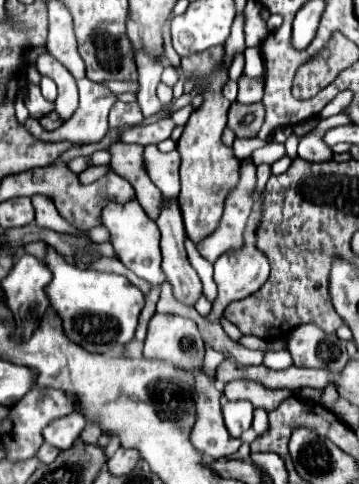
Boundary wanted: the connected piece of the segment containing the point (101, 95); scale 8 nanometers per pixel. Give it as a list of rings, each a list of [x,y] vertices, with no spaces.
[[[86,77],[78,81],[78,91],[80,91],[80,107],[78,107],[78,111],[68,121],[62,123],[60,129],[56,129],[56,131],[44,131],[42,125],[36,119],[30,117],[24,123],[26,131],[28,133],[34,133],[34,137],[36,139],[42,139],[42,141],[70,141],[70,143],[80,143],[80,145],[100,143],[102,137],[108,131],[108,111],[114,105],[116,95],[112,95],[102,83],[94,83],[94,81],[86,79]]]

